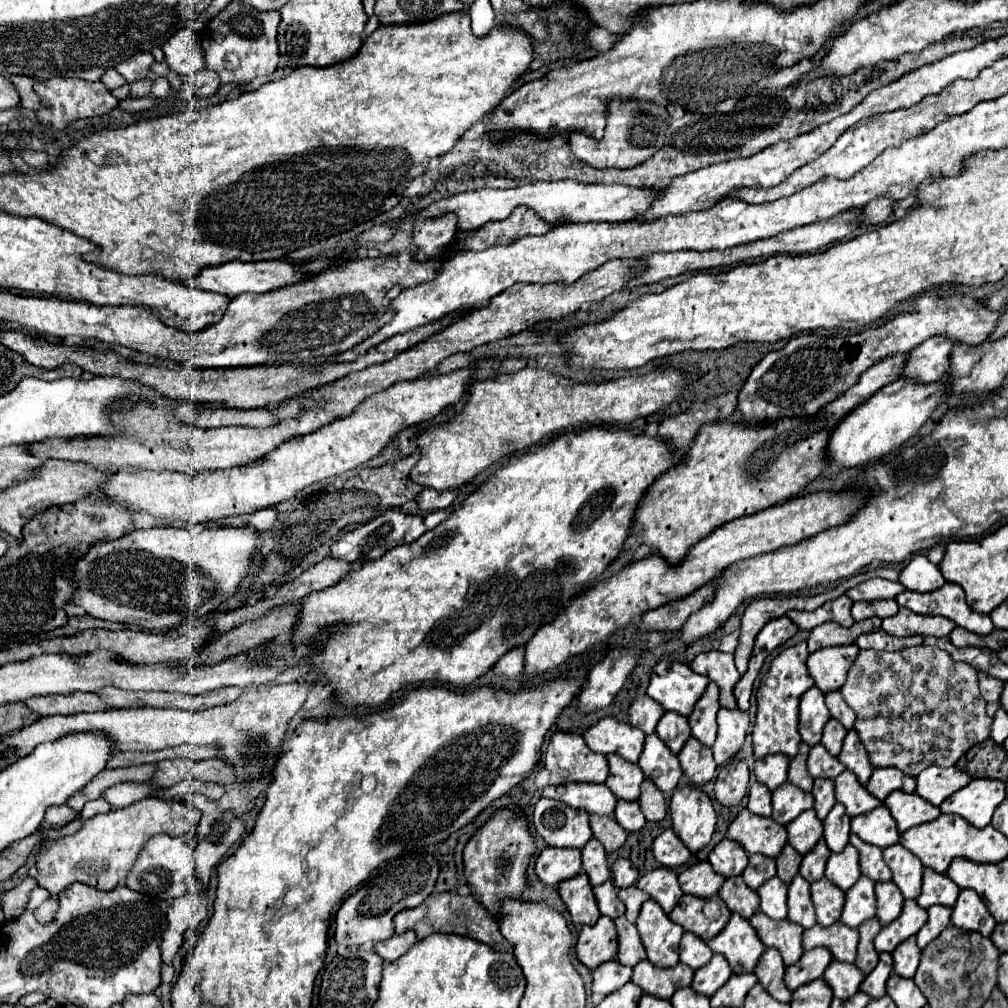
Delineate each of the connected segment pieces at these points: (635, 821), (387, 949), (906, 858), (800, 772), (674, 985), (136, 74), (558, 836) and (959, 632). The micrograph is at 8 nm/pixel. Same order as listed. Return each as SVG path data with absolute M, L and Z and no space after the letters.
M618 801L616 811L614 811L614 819L628 831L640 831L646 823L644 815L640 813L640 805L638 803L630 803L630 801Z
M394 935L394 937L390 937L388 941L376 943L374 949L376 949L376 953L378 953L384 961L396 961L400 955L406 953L408 943L404 941L402 935Z
M890 845L884 851L884 861L892 871L892 881L898 885L906 899L918 899L922 889L922 863L902 845Z
M806 743L800 745L800 751L798 755L790 761L790 769L788 769L788 781L800 789L804 789L806 793L812 791L812 783L814 779L810 777L808 769L806 769L806 759L808 759L808 751L810 747Z
M648 959L640 961L632 969L632 983L644 989L644 993L658 997L658 999L670 999L676 989L690 987L694 971L686 967L684 963L678 963L676 967L662 969L652 965Z
M144 51L144 53L136 53L136 57L130 57L128 61L122 61L120 65L116 65L116 71L128 81L140 81L146 79L150 73L150 65L154 63L152 53Z
M540 799L532 813L532 823L538 835L550 847L576 847L582 849L592 837L588 813L584 809L568 807L554 799Z
M956 627L950 633L950 639L952 639L952 643L956 647L986 647L986 637L976 635L976 633L970 633L970 631L960 629L960 627Z

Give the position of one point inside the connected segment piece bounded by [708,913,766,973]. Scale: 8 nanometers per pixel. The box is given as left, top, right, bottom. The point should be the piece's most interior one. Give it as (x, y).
(738, 942)

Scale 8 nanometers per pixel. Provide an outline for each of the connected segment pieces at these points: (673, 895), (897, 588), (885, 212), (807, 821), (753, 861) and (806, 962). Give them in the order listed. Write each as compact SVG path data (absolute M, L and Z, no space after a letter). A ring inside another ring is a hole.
M666 867L644 873L638 879L636 887L646 891L664 909L664 913L670 913L682 897L682 889L678 885L676 873L672 869L666 869Z
M868 579L860 583L858 587L852 587L846 591L846 595L852 601L874 601L874 599L894 599L900 595L906 587L902 583L892 583L886 579Z
M872 201L872 205L864 207L864 221L862 225L882 225L884 221L890 219L892 211L892 203L894 201Z
M804 811L796 821L790 821L786 825L788 831L788 843L798 851L798 853L808 853L812 851L814 843L822 837L822 821L816 817L816 811Z
M750 855L750 863L742 873L742 879L752 887L758 889L764 881L772 879L776 875L776 865L774 859L760 857L760 855Z
M810 949L810 951L804 951L802 957L786 967L786 975L784 975L784 983L790 991L798 989L800 985L806 985L814 979L820 979L824 969L830 965L832 961L832 955L828 953L828 949Z

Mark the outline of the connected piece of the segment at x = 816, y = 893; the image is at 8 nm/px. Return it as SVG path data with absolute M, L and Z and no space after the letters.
M826 877L812 883L810 891L812 891L812 903L816 909L818 925L828 927L836 923L844 907L844 891L836 889L836 885L832 885Z

